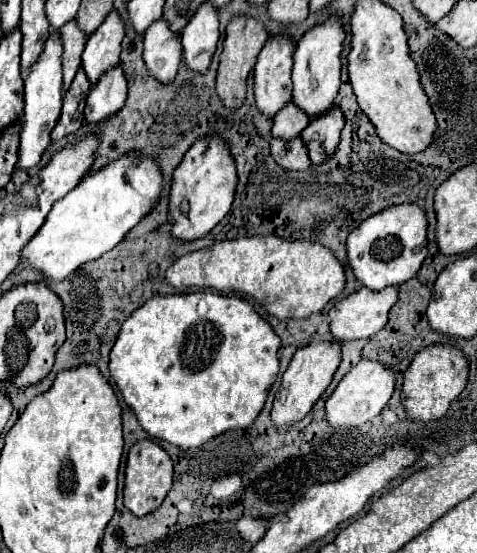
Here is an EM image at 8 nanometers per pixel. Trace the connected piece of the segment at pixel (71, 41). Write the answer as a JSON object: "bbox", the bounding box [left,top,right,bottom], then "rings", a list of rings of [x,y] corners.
{"bbox":[60,19,88,91],"rings":[[[76,19],[68,21],[64,27],[60,27],[62,33],[62,45],[64,45],[64,91],[68,91],[78,67],[80,67],[80,57],[84,51],[84,45],[88,41],[88,35],[76,25]]]}

